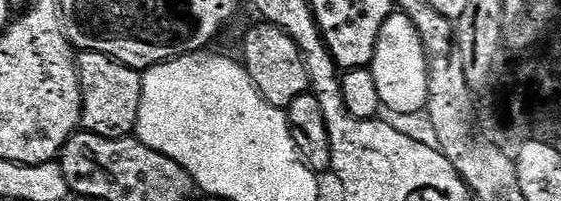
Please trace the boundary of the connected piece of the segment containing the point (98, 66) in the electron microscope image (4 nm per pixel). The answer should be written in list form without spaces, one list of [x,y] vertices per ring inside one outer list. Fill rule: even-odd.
[[[92,50],[80,53],[77,58],[79,87],[83,93],[81,126],[86,133],[106,138],[125,138],[135,134],[135,125],[141,108],[143,75],[132,66],[126,66],[104,54]]]

